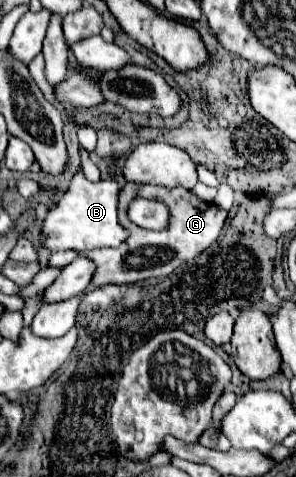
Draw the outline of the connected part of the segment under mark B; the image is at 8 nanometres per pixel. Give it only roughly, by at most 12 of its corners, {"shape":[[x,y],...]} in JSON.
{"shape":[[74,175],[46,215],[46,247],[118,247],[118,223],[114,179]]}

